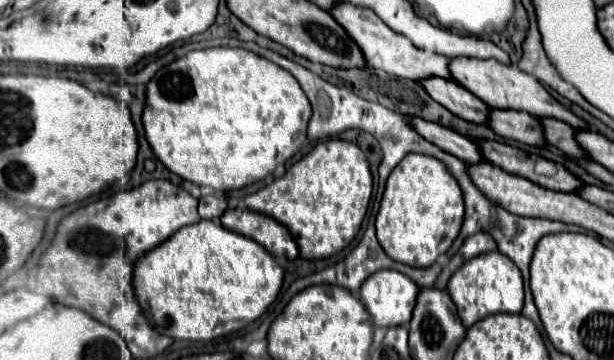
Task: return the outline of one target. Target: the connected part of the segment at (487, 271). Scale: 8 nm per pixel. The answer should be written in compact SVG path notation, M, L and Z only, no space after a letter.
M482 253L462 265L448 281L448 293L458 307L458 315L466 327L496 313L520 313L524 307L524 283L520 269L502 253Z

